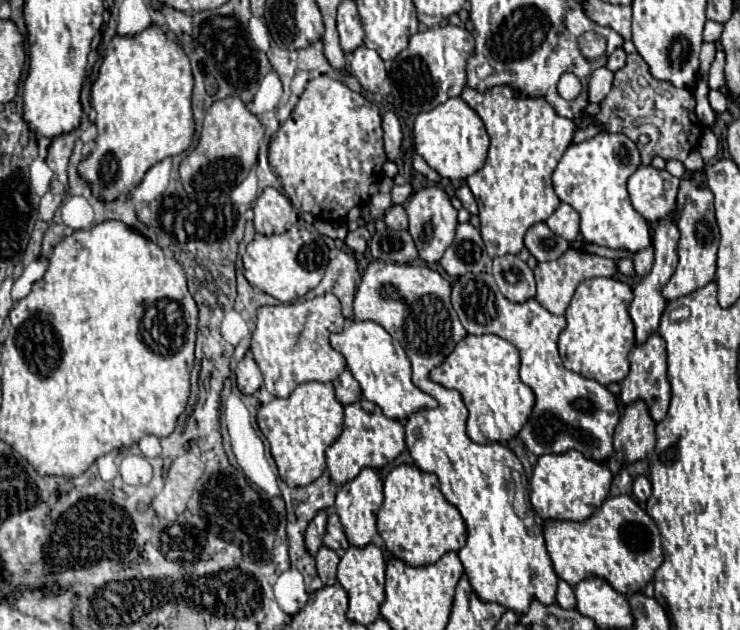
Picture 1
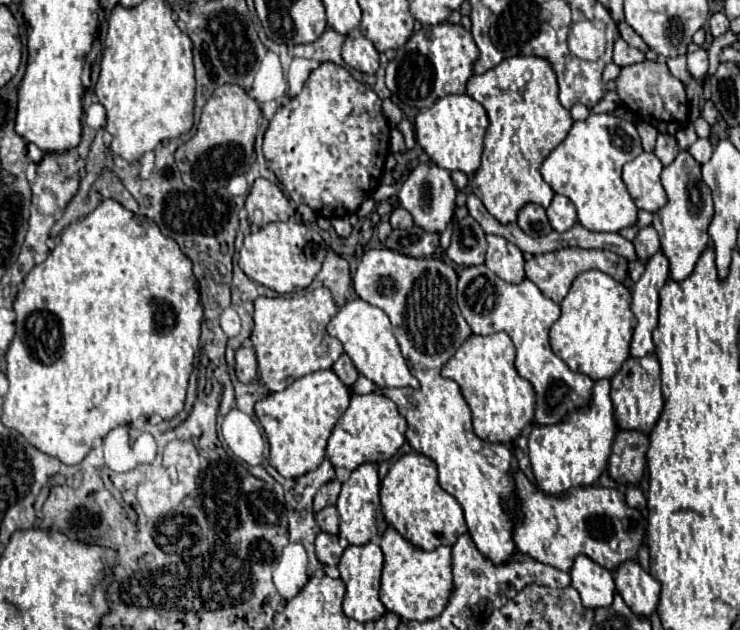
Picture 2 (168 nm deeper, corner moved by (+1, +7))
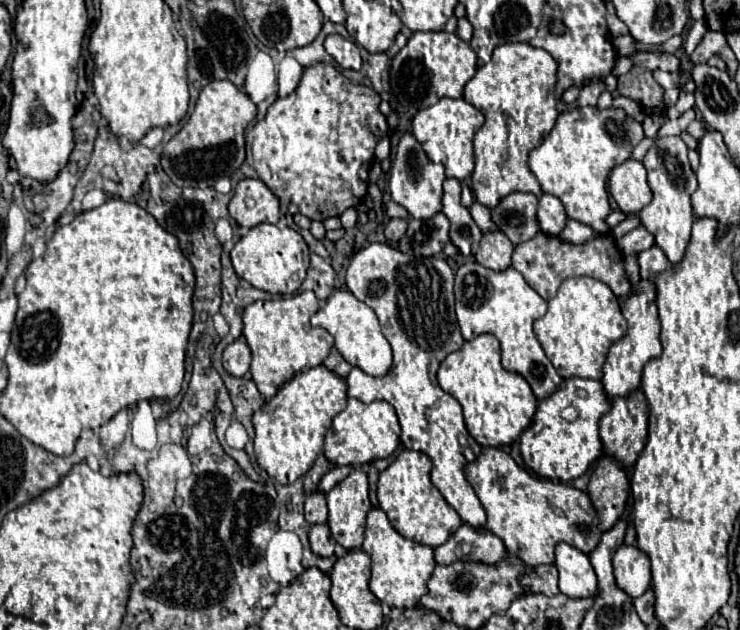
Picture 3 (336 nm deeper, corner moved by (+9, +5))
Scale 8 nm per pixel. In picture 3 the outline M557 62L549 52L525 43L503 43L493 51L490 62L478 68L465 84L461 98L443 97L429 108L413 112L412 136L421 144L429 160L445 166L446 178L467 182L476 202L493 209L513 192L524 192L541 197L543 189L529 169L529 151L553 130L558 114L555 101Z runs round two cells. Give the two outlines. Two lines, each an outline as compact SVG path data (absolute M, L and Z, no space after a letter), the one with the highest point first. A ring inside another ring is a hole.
M503 43L490 62L478 68L465 84L463 99L480 110L485 123L474 136L474 171L468 184L476 202L493 209L513 192L541 197L543 189L529 169L529 151L553 130L558 114L555 101L557 62L549 52L525 43Z
M443 97L433 106L413 112L411 118L410 133L421 144L427 158L445 166L446 178L467 182L474 171L474 136L485 123L480 110L468 104L463 97Z

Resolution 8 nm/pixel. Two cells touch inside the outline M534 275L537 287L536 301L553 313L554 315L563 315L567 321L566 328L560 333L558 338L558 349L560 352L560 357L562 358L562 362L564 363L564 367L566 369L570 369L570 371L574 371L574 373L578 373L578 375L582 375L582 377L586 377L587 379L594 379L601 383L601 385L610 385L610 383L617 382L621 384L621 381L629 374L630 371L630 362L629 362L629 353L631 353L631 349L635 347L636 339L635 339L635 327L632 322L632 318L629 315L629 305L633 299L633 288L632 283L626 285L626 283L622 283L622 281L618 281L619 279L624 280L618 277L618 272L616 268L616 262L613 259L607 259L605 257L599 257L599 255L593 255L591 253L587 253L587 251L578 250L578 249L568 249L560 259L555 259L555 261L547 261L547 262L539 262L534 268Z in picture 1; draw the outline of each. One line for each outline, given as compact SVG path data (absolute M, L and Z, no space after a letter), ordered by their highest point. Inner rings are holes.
M571 248L560 259L539 262L534 268L534 275L537 287L536 301L550 313L565 316L566 308L581 281L594 277L618 277L618 272L615 260Z
M594 277L581 281L565 312L566 328L558 338L560 357L566 369L582 375L587 379L594 379L601 385L621 381L629 374L629 353L635 347L635 327L629 315L629 305L633 299L632 283L626 285L620 277Z

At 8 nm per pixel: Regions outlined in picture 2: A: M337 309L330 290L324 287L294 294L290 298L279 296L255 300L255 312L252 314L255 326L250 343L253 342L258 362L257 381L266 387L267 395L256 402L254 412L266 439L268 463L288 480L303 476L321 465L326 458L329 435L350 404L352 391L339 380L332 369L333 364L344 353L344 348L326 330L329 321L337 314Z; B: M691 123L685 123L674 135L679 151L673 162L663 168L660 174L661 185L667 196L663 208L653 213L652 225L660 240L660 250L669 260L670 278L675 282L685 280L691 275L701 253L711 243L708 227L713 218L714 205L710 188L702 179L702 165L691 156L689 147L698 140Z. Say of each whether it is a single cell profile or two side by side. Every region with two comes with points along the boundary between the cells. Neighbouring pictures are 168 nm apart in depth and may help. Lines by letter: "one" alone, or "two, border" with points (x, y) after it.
A: two, border (331, 369), (324, 368), (306, 373), (297, 377), (278, 391), (267, 392)
B: one

